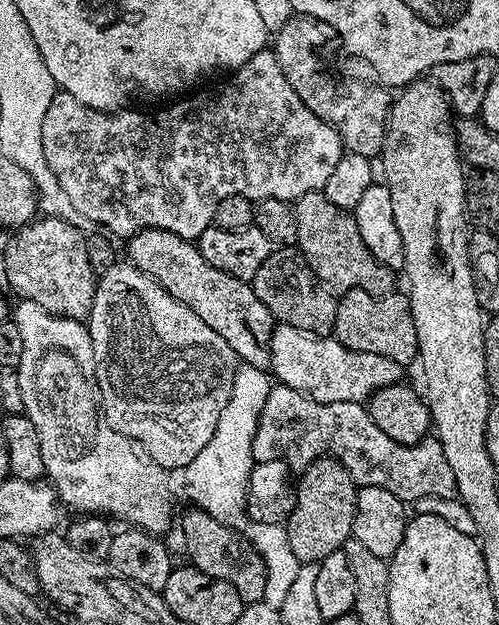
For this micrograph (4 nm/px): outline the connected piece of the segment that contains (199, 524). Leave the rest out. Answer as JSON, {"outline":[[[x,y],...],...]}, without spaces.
{"outline":[[[189,509],[182,515],[182,539],[186,542],[186,555],[196,569],[208,577],[228,581],[236,593],[240,593],[243,604],[261,603],[264,597],[266,566],[257,549],[246,538],[228,525],[216,521],[206,511]]]}

